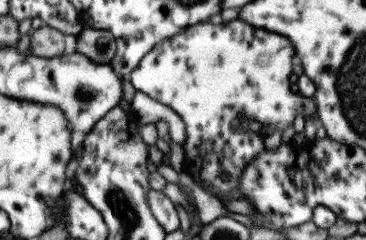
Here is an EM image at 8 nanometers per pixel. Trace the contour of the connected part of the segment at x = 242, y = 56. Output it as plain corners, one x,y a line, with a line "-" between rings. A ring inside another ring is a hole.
236,18
226,23
219,20
200,22
155,45
129,73
128,79
136,91
146,93
148,97
168,105
180,115
186,125
186,139
181,143
184,171
204,190
207,187
217,189
217,197
224,204
224,201
229,200
227,193
239,187
242,170
253,163
266,148
260,132
243,127
248,119
254,119
281,133
294,123
296,115
300,113
304,118
315,115
317,119
317,105
290,83
293,57
296,57
294,44
286,37
250,26
250,23
241,19
-
240,116
247,118
240,118
240,130
234,130
-
222,172
229,175
227,180
222,177

